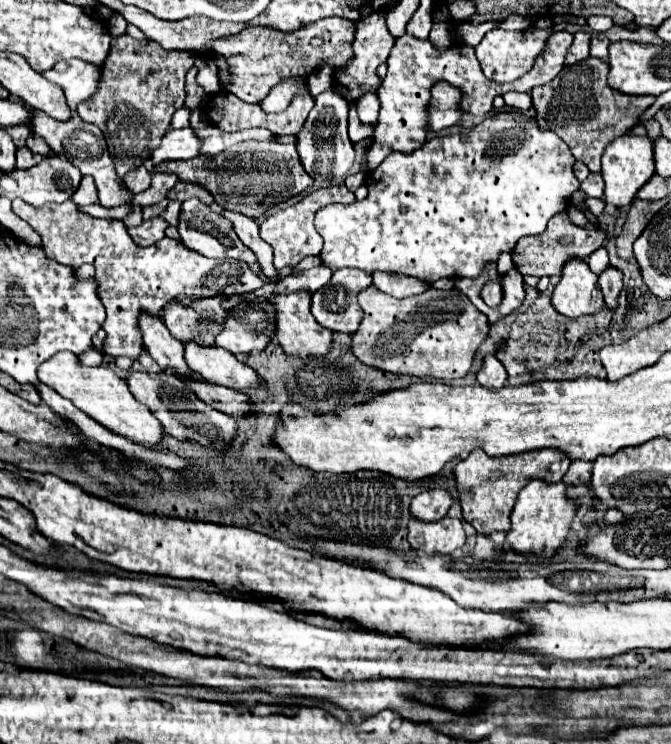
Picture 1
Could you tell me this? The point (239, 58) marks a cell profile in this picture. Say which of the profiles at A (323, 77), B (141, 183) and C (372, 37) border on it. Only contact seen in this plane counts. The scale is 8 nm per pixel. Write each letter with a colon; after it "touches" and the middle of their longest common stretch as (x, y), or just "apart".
A: touches (318, 67)
B: apart
C: touches (352, 49)

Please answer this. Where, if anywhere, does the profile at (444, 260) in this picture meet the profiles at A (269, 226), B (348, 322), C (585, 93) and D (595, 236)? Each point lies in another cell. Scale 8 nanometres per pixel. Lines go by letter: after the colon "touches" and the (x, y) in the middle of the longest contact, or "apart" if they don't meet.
A: touches (314, 218)
B: touches (354, 268)
C: touches (556, 135)
D: touches (536, 234)

